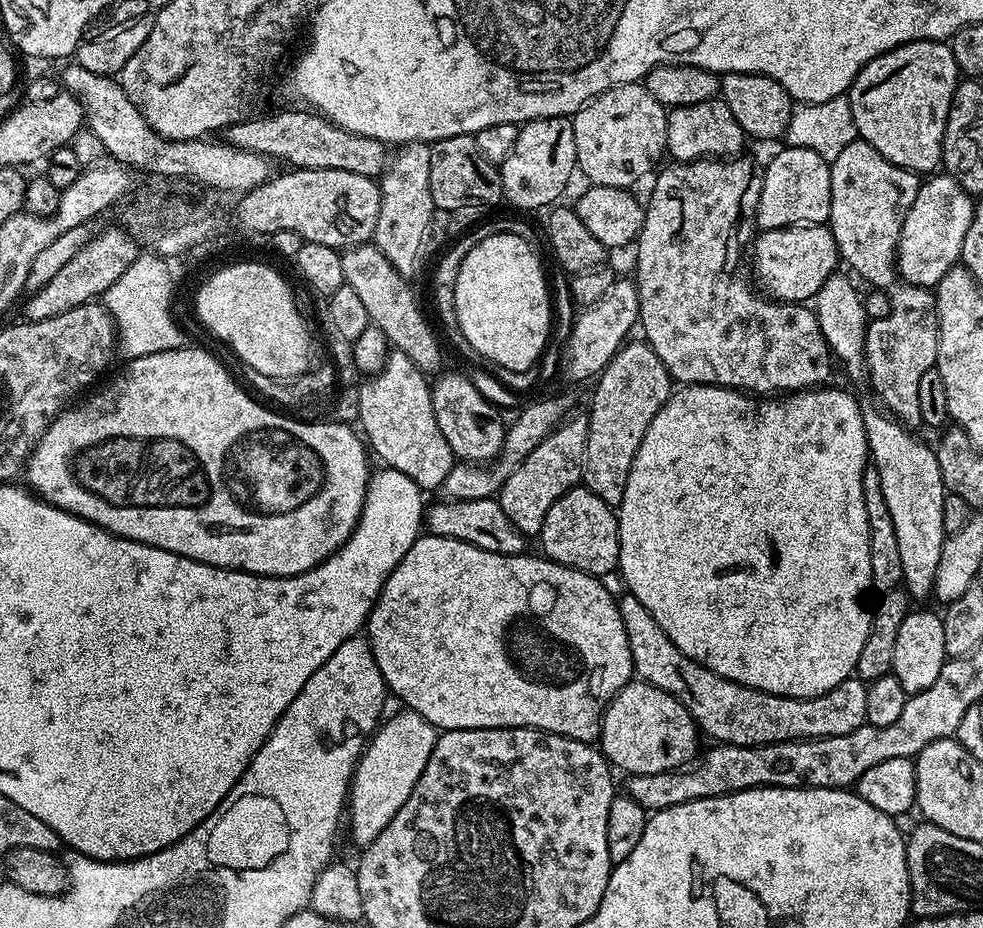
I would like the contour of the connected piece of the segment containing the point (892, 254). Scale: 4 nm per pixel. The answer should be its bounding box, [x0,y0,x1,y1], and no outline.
[827,139,940,430]

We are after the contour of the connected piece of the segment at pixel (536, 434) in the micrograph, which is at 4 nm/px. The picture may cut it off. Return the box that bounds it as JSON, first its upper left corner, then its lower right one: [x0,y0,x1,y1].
[442,396,573,500]

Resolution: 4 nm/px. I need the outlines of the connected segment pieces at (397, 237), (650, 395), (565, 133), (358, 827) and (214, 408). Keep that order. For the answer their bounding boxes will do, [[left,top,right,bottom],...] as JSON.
[[371,142,437,277],[582,342,674,506],[498,116,577,212],[346,710,438,846],[26,346,370,576]]

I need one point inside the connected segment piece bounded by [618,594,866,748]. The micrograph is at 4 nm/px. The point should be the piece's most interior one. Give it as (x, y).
(733, 714)

